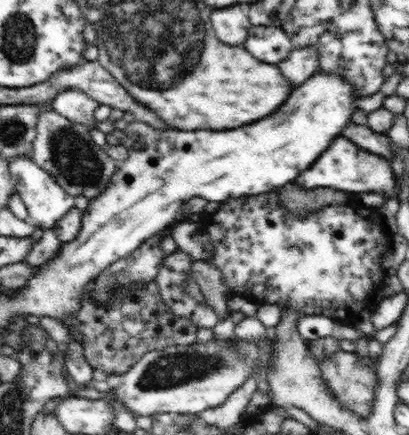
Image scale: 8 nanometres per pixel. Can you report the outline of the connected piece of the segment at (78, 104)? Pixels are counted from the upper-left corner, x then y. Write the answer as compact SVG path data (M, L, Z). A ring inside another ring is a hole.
M79 89L60 91L56 94L56 97L51 99L50 104L52 104L54 110L68 121L85 125L89 129L92 129L94 125L94 111L100 105L98 101L88 97L87 93Z

